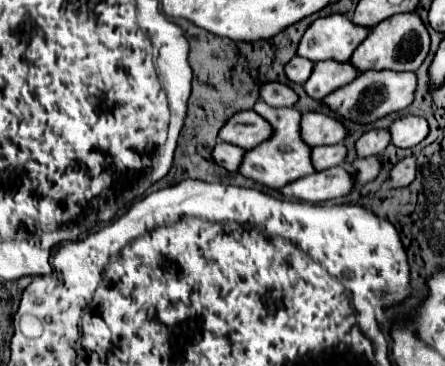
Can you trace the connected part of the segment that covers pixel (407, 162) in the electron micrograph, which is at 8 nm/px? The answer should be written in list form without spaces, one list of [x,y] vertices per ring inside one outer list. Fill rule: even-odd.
[[[406,156],[390,172],[394,186],[408,186],[416,178],[416,156]]]

